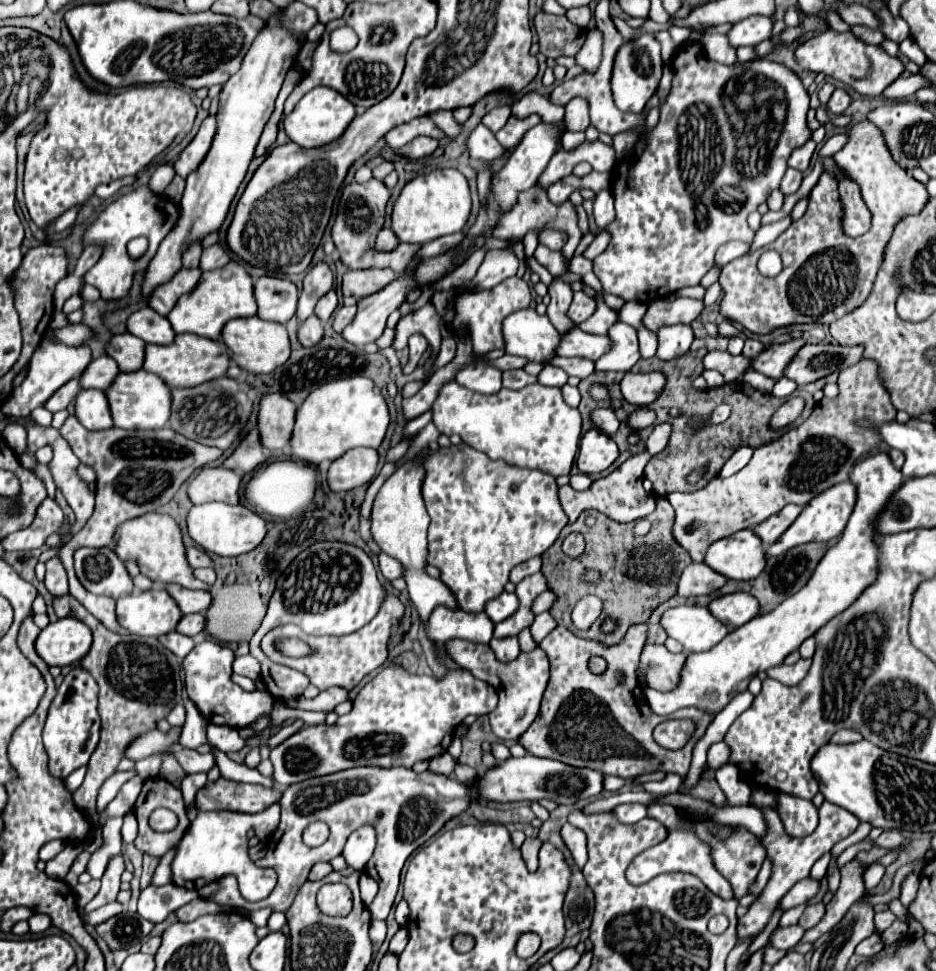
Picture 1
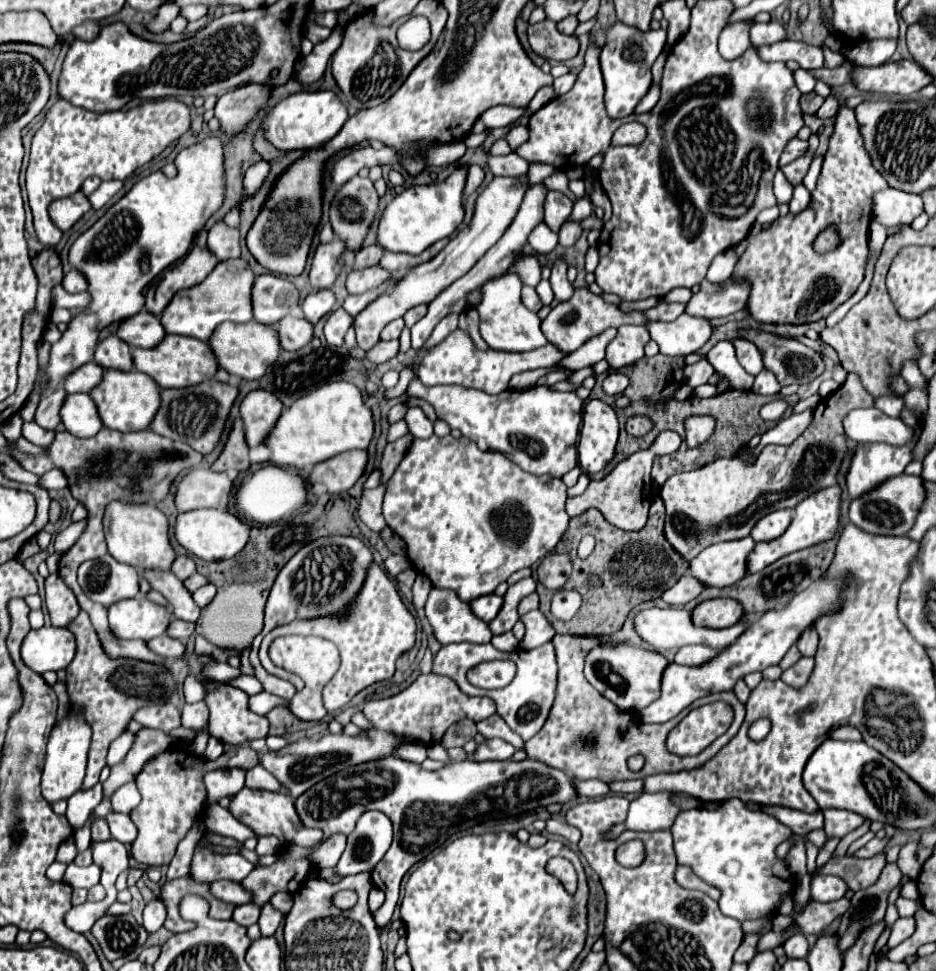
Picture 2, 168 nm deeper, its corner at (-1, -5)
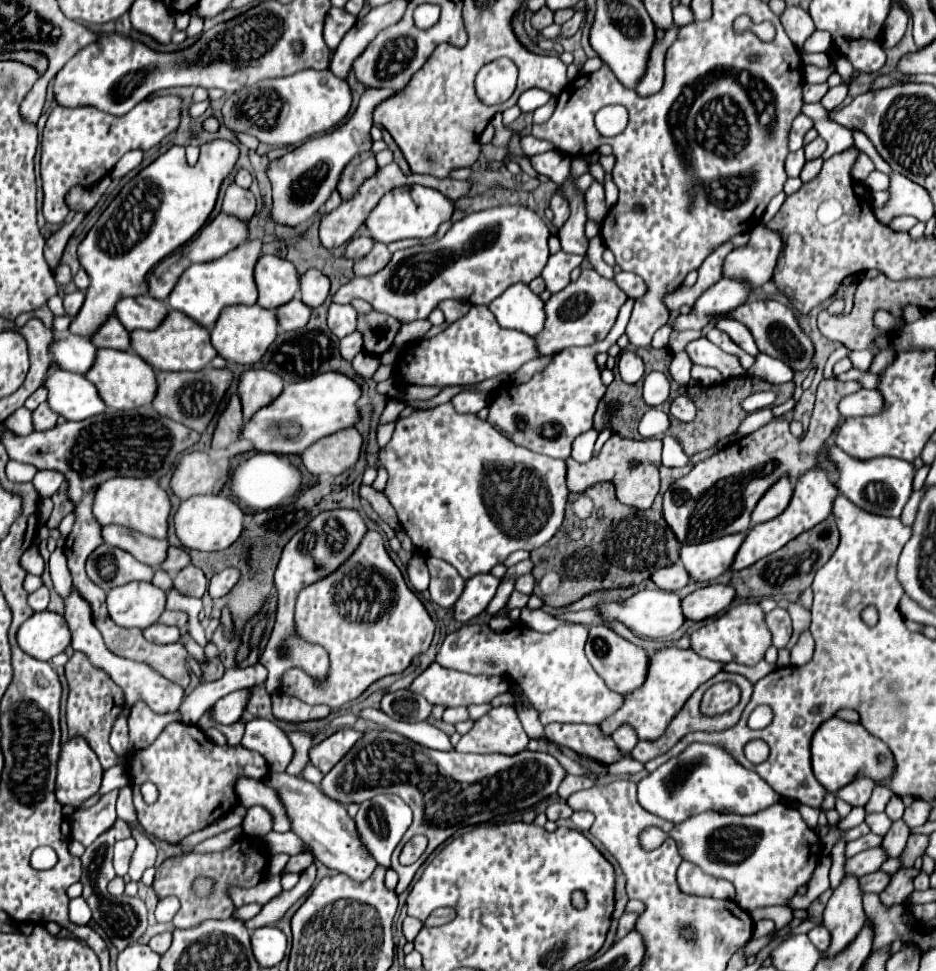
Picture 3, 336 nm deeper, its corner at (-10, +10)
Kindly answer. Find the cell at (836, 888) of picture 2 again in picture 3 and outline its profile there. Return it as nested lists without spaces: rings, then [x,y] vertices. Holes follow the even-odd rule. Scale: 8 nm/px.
[[[874,847],[874,849],[866,849],[866,851],[862,851],[862,853],[846,859],[844,869],[846,869],[846,873],[850,873],[850,875],[862,877],[862,875],[866,875],[866,873],[878,871],[886,859],[888,859],[888,857],[886,857],[886,849]]]

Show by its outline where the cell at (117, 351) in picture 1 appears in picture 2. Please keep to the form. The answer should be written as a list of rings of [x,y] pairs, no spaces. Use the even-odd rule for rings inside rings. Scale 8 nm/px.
[[[107,336],[95,350],[95,362],[113,370],[133,370],[131,348],[119,336]]]

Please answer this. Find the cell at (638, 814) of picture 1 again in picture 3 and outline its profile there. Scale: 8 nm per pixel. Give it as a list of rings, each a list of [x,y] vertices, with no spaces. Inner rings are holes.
[[[710,743],[688,745],[688,749],[678,757],[666,761],[638,783],[638,803],[646,811],[672,823],[682,823],[702,811],[750,815],[778,803],[780,799],[782,797],[762,777],[758,777],[758,773],[734,761],[724,747]]]

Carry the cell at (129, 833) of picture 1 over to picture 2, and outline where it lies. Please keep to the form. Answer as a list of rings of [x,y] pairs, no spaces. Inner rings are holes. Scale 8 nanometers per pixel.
[[[109,812],[107,814],[107,822],[111,828],[111,836],[123,844],[131,844],[137,836],[137,828],[133,824],[133,820],[127,814],[117,814],[117,812]]]

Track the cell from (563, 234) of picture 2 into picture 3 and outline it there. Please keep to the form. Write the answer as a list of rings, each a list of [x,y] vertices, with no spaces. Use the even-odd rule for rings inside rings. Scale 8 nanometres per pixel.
[[[596,181],[590,185],[590,189],[586,191],[586,209],[588,209],[588,219],[602,223],[602,219],[608,213],[608,207],[604,201],[604,183]]]

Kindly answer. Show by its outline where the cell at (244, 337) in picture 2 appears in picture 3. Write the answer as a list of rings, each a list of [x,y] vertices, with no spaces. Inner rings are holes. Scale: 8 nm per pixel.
[[[230,305],[222,309],[214,329],[212,329],[212,345],[218,351],[220,357],[232,363],[242,363],[242,365],[252,365],[262,359],[266,349],[272,345],[276,339],[278,331],[278,321],[276,313],[262,309],[260,305]]]

